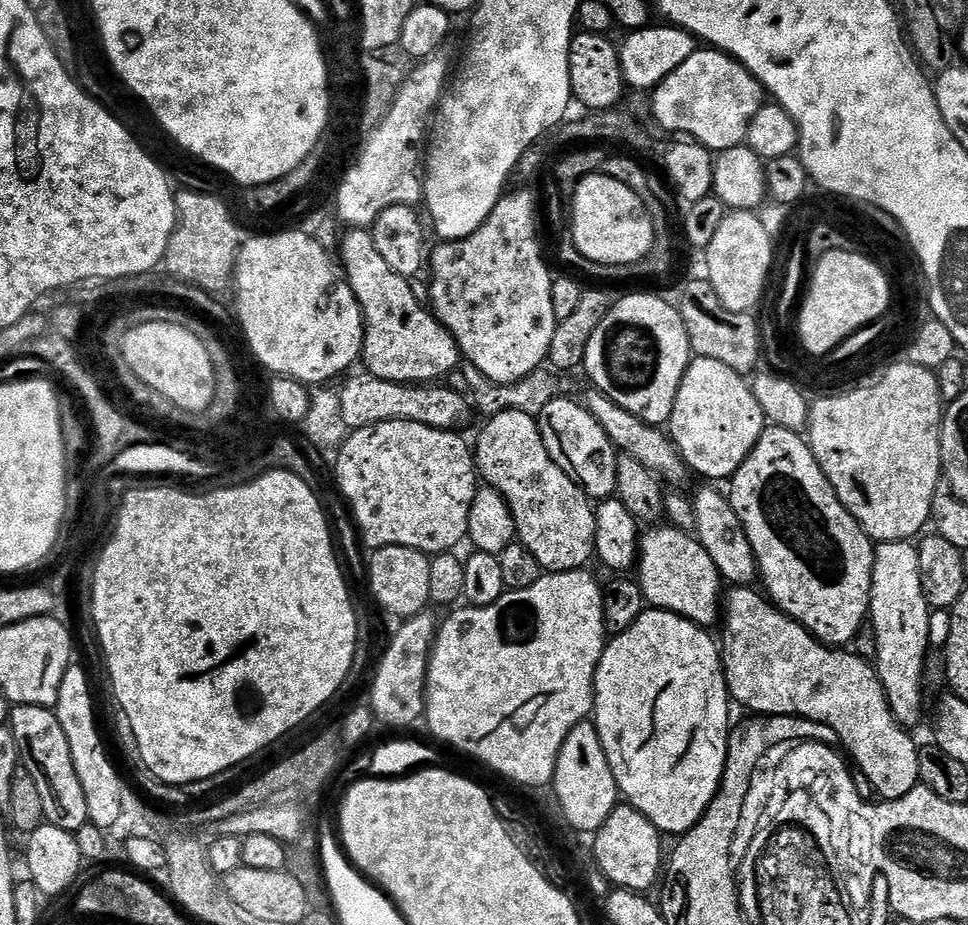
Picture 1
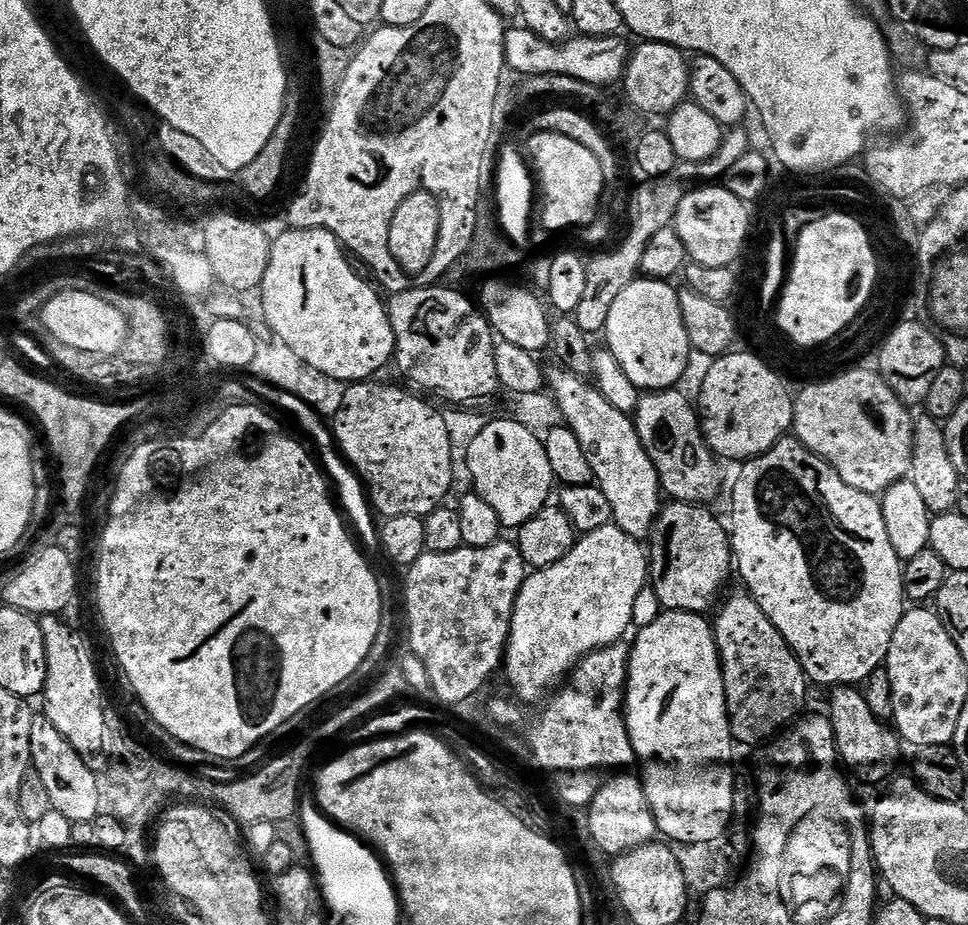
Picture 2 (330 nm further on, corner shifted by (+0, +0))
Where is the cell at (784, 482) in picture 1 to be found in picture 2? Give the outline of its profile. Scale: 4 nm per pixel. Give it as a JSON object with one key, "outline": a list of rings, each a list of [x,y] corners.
{"outline":[[[792,434],[784,436],[770,450],[766,450],[760,456],[755,456],[753,460],[747,461],[743,465],[744,468],[736,476],[736,485],[732,488],[732,524],[727,525],[728,538],[732,541],[732,558],[734,561],[735,571],[738,576],[744,579],[743,587],[749,596],[758,602],[758,606],[762,606],[762,614],[766,614],[766,618],[770,618],[770,622],[774,622],[774,626],[778,630],[778,634],[782,634],[782,638],[786,638],[786,642],[790,646],[792,655],[798,658],[798,662],[804,667],[804,675],[808,677],[813,685],[828,684],[827,686],[860,686],[864,681],[870,678],[870,674],[874,674],[874,670],[878,670],[888,659],[888,651],[890,650],[890,642],[894,638],[894,630],[898,630],[898,622],[902,619],[906,611],[906,597],[904,594],[904,569],[902,562],[898,558],[898,554],[894,554],[894,546],[890,546],[890,534],[886,534],[886,518],[882,518],[882,506],[877,497],[866,494],[862,490],[854,490],[854,486],[846,486],[846,482],[842,482],[842,478],[838,476],[834,469],[822,459],[816,456],[802,444],[800,440]]]}

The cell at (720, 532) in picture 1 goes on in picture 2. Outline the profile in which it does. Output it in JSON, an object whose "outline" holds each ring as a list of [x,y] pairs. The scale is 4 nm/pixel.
{"outline":[[[676,388],[645,392],[636,406],[634,423],[646,454],[650,454],[650,462],[654,462],[654,470],[658,470],[663,495],[669,501],[711,505],[720,492],[721,465],[704,441],[693,401],[691,404]]]}

